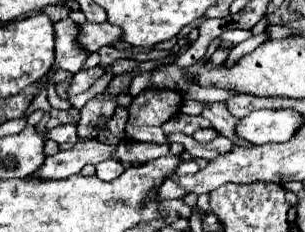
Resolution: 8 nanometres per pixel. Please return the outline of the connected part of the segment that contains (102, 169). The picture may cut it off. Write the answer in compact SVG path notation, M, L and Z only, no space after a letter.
M102 161L96 165L96 175L102 181L112 181L118 175L122 175L122 171L124 171L124 165L120 161Z

